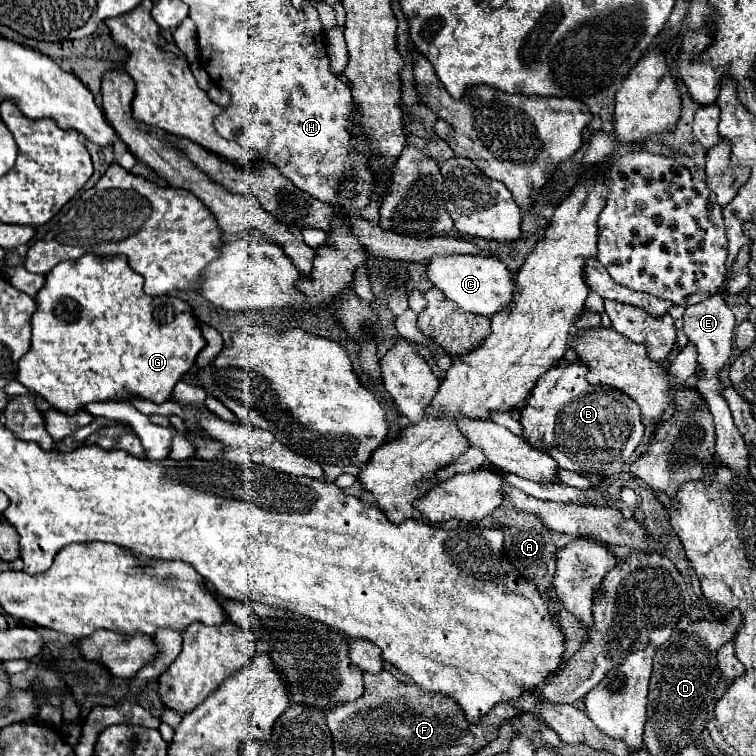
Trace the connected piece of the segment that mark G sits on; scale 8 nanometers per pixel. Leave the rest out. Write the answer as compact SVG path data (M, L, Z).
M89 253L89 255L83 255L75 261L61 261L57 267L53 267L49 271L49 275L45 275L45 285L35 295L35 301L37 301L37 311L31 317L33 339L31 339L29 351L19 361L19 381L27 389L31 389L33 393L41 395L51 407L55 407L55 409L59 409L67 415L77 413L79 409L83 409L91 401L119 401L119 399L125 399L129 395L139 395L139 397L145 397L153 403L165 403L169 399L171 391L173 391L173 385L195 365L197 353L207 345L207 341L205 341L205 337L199 329L199 319L193 315L191 307L185 301L181 301L177 297L171 297L171 295L161 295L161 297L145 295L143 293L143 277L129 267L125 255L93 257Z

